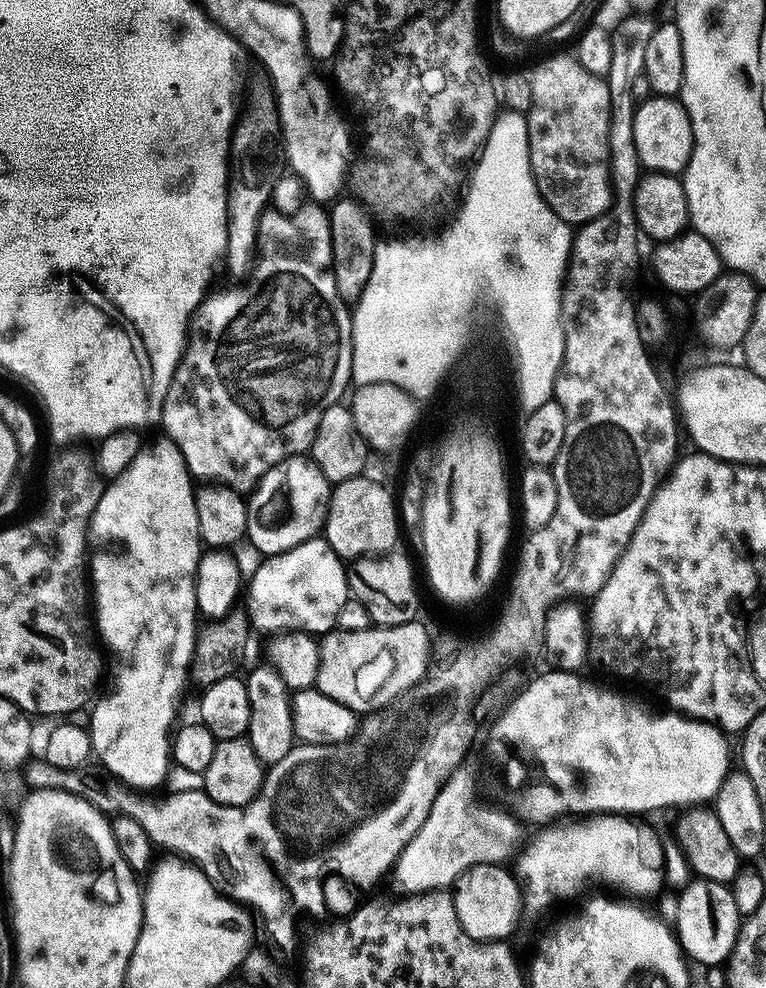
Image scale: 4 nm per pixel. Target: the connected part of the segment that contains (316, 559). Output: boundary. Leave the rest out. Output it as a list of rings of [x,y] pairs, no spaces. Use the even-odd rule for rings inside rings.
[[[307,540],[277,556],[261,559],[252,581],[247,581],[248,605],[246,611],[251,627],[267,634],[295,630],[309,634],[327,634],[336,628],[338,610],[346,606],[348,569],[327,540]]]

